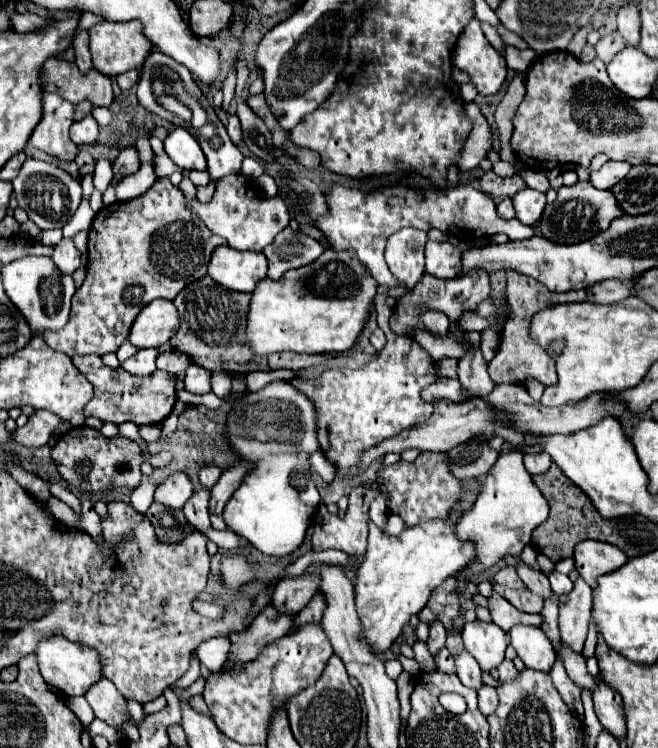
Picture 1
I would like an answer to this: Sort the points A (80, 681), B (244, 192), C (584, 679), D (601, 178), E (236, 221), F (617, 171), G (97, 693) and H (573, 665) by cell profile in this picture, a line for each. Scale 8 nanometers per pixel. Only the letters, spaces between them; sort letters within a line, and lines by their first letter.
A
B E
C H
D F
G

